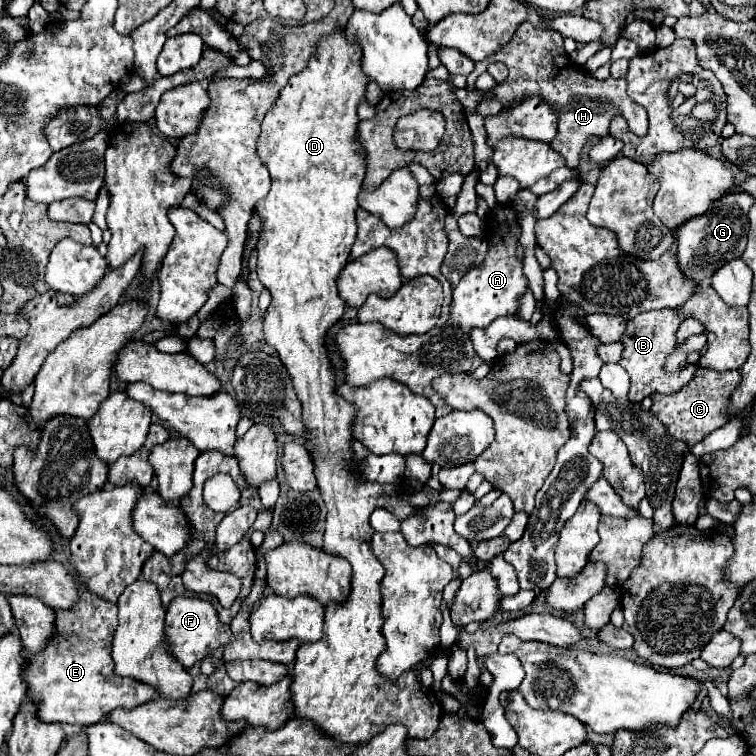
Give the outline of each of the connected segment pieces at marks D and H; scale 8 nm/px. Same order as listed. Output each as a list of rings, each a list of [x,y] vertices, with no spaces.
[[[337,27],[333,33],[321,37],[317,41],[317,51],[309,57],[307,67],[293,75],[289,83],[283,87],[277,105],[265,115],[261,125],[261,135],[257,141],[257,155],[261,163],[269,169],[271,189],[265,199],[261,199],[255,209],[263,219],[261,243],[257,245],[257,275],[259,281],[271,291],[273,301],[265,313],[265,341],[271,345],[285,369],[291,375],[291,385],[303,405],[303,425],[309,433],[305,441],[305,449],[311,455],[313,471],[319,483],[321,497],[327,505],[325,519],[325,541],[323,549],[333,555],[345,557],[353,567],[351,591],[345,601],[329,603],[325,607],[325,625],[323,637],[315,643],[303,643],[297,649],[297,659],[291,671],[293,683],[293,705],[295,717],[307,717],[317,723],[327,735],[343,743],[367,743],[377,733],[385,731],[387,725],[401,723],[409,729],[409,737],[427,739],[439,725],[441,719],[441,703],[431,689],[423,685],[415,669],[407,669],[401,673],[397,681],[383,677],[377,671],[377,657],[385,651],[385,637],[381,633],[383,613],[381,613],[381,579],[385,575],[383,565],[371,551],[373,527],[369,517],[375,509],[387,509],[399,521],[415,515],[421,507],[411,505],[401,499],[405,495],[405,479],[393,485],[381,485],[375,481],[363,481],[359,471],[353,465],[353,421],[357,417],[357,409],[337,395],[335,387],[335,371],[331,367],[331,359],[325,347],[327,331],[343,317],[345,301],[339,299],[337,293],[337,275],[349,261],[351,247],[357,235],[355,211],[357,211],[357,195],[361,191],[361,183],[365,179],[365,149],[357,141],[357,107],[365,101],[365,89],[369,85],[369,77],[361,69],[361,47],[353,41],[347,41],[345,29]]]
[[[521,23],[509,43],[505,43],[493,57],[481,61],[479,75],[487,69],[489,61],[501,61],[509,65],[509,77],[499,83],[493,93],[483,95],[495,97],[503,105],[513,99],[523,99],[527,95],[537,95],[551,103],[559,115],[559,133],[551,141],[551,145],[553,149],[557,149],[557,153],[565,157],[569,167],[575,167],[579,163],[579,155],[587,139],[609,133],[609,123],[615,115],[623,115],[635,135],[647,133],[647,111],[627,95],[625,79],[609,77],[607,81],[597,81],[585,69],[573,65],[563,49],[563,35],[557,31],[537,29],[531,23]]]

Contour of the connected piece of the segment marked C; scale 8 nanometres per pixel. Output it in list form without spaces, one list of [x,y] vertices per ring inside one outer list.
[[[697,367],[697,373],[695,373],[693,381],[689,385],[685,385],[685,389],[681,389],[673,397],[653,395],[651,413],[669,429],[671,437],[685,439],[685,441],[689,441],[689,447],[693,447],[703,437],[707,437],[709,433],[713,433],[715,429],[723,427],[729,421],[723,415],[723,411],[727,409],[731,393],[737,389],[739,383],[741,383],[741,373],[739,371],[721,373],[721,371],[709,371],[709,369]]]

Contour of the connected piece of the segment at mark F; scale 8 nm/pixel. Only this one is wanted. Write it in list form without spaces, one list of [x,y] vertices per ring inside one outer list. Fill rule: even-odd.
[[[177,597],[169,603],[165,617],[165,633],[171,653],[177,657],[177,661],[183,663],[185,669],[191,669],[197,661],[205,659],[211,651],[227,645],[233,637],[229,625],[223,625],[219,621],[215,607],[209,601],[197,597]]]

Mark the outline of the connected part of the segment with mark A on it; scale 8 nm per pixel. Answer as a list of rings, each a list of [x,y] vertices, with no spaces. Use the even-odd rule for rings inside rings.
[[[497,203],[497,207],[485,219],[485,239],[489,243],[485,259],[479,265],[475,265],[453,289],[451,319],[455,319],[461,325],[461,329],[465,329],[465,333],[469,333],[473,327],[487,327],[497,317],[517,313],[519,297],[529,289],[529,281],[517,259],[519,235],[521,225],[517,223],[515,207]]]

